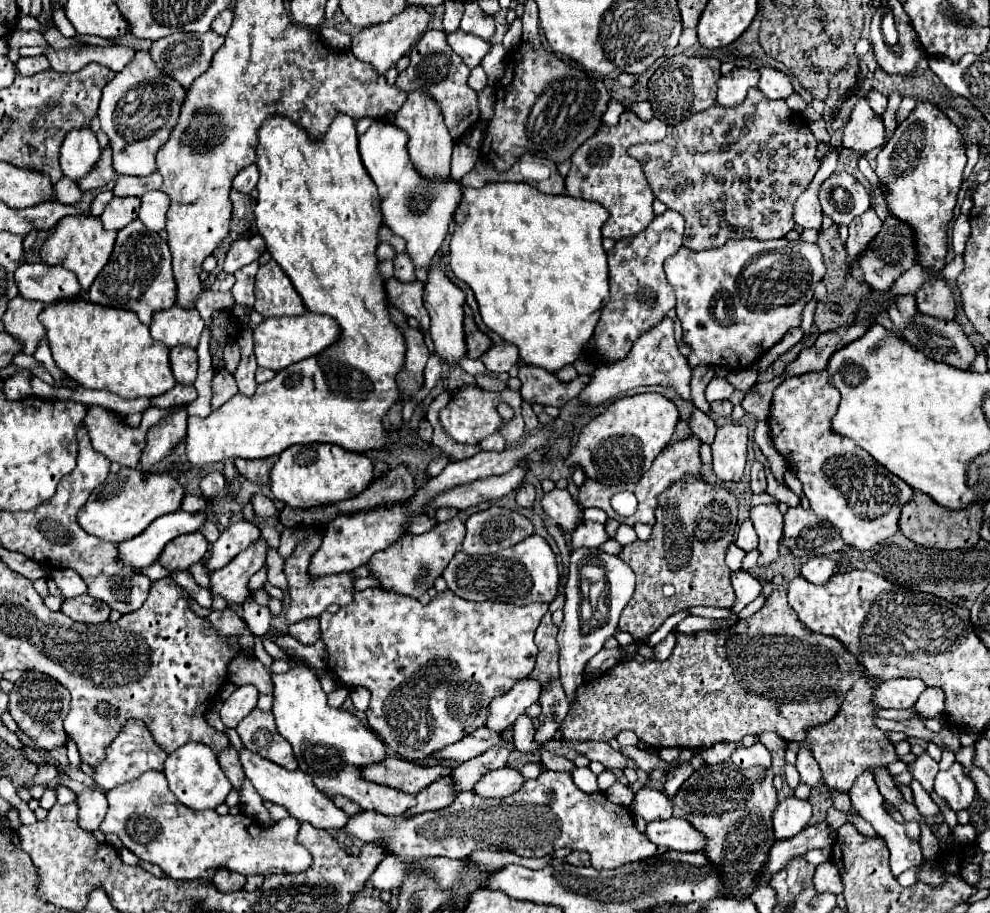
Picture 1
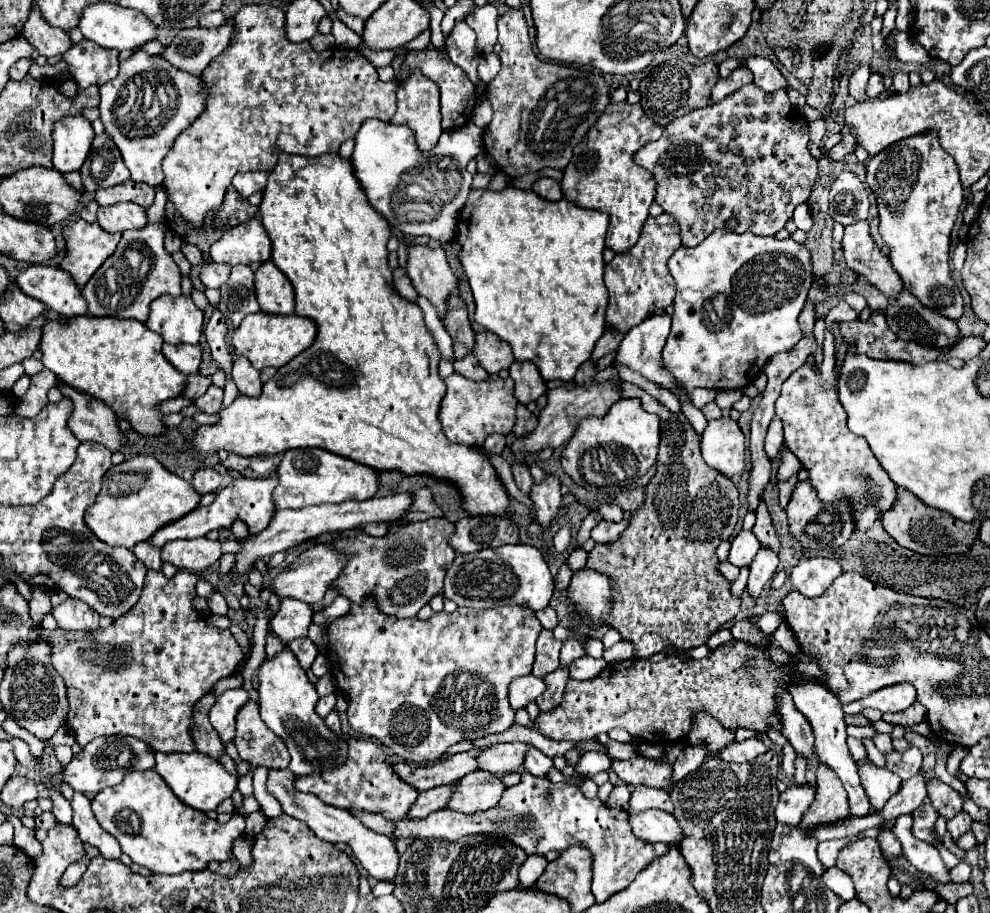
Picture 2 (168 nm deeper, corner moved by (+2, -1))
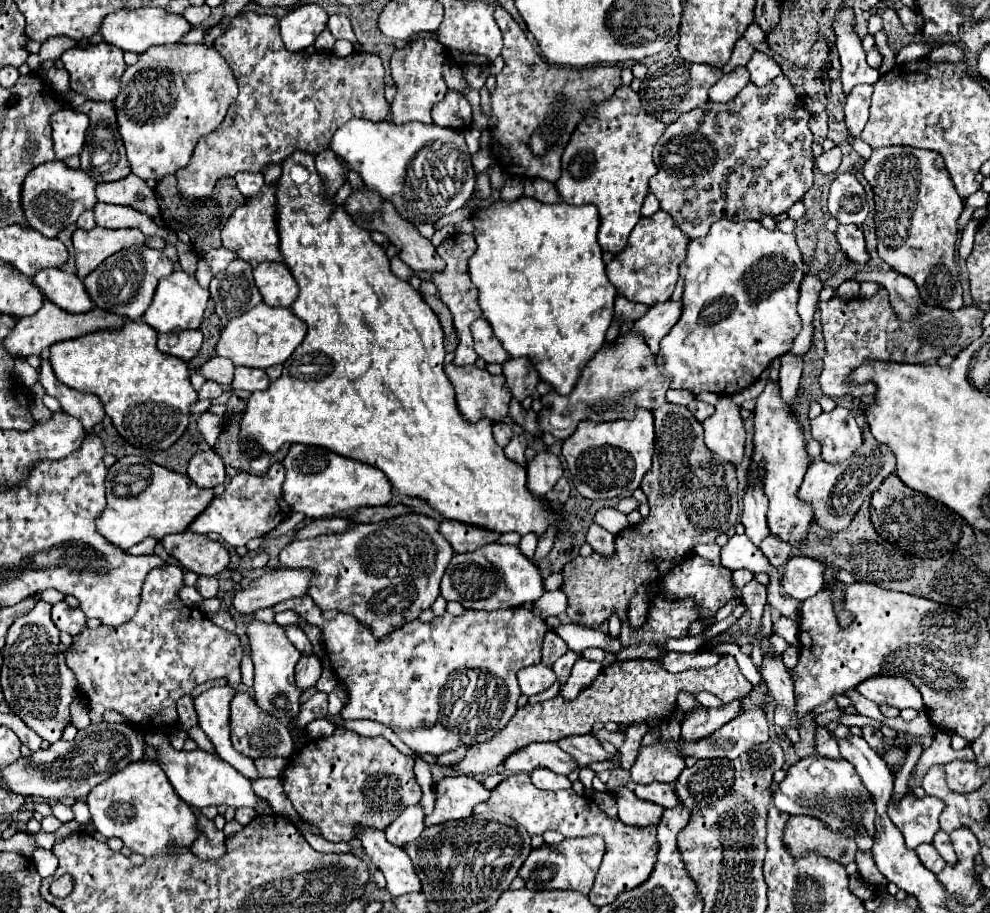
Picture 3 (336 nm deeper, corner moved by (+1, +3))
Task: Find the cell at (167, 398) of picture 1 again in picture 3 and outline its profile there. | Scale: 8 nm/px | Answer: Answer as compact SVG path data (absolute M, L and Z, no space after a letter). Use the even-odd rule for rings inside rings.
M214 356L200 368L200 372L206 376L206 380L214 380L218 384L230 384L234 374L234 364L228 358Z

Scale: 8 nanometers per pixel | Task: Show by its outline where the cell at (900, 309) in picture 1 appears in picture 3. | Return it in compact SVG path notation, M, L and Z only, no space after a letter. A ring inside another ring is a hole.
M838 226L836 230L836 240L842 246L842 250L846 252L846 256L858 264L866 264L870 260L868 252L866 252L866 244L864 244L864 234L862 234L862 226Z

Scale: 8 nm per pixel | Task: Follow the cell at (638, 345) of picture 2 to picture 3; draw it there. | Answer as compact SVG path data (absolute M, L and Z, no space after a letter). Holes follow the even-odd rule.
M666 300L654 304L640 320L634 322L634 330L640 330L644 334L646 344L652 348L652 352L656 352L660 340L680 320L680 314L682 314L682 300Z

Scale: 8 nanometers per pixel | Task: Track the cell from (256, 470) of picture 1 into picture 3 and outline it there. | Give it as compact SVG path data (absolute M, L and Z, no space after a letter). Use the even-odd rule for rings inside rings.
M242 412L236 416L230 416L224 422L224 430L218 436L218 442L214 446L216 454L224 460L226 466L232 466L248 474L264 474L274 462L282 462L286 458L290 444L284 444L278 452L268 454L252 438L240 440L240 418L242 418Z

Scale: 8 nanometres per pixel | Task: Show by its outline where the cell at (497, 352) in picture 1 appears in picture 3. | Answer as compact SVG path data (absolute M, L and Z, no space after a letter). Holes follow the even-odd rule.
M478 318L470 326L472 338L474 338L474 350L484 362L498 362L502 364L508 358L508 352L504 352L500 340L494 336L488 320Z

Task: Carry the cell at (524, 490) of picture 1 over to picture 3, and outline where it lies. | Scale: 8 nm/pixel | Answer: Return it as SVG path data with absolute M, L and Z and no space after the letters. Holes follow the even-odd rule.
M512 436L512 440L504 448L504 454L506 454L506 458L510 458L510 460L514 460L518 464L526 464L526 458L524 458L526 446L528 446L528 442L526 442L524 436Z

